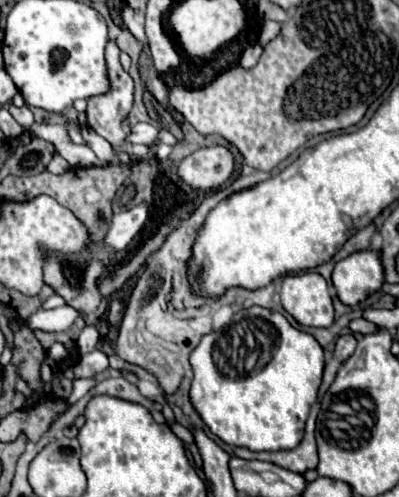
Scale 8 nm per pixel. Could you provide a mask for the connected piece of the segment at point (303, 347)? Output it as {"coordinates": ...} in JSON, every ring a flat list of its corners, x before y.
{"coordinates":[[266,307,238,311,228,327,202,337,198,347,190,353,190,363,194,369,190,387,192,405,210,431,224,443,248,447,250,451,282,451,294,449,300,443,304,423,322,383,324,349,312,335,292,327,282,313]]}

